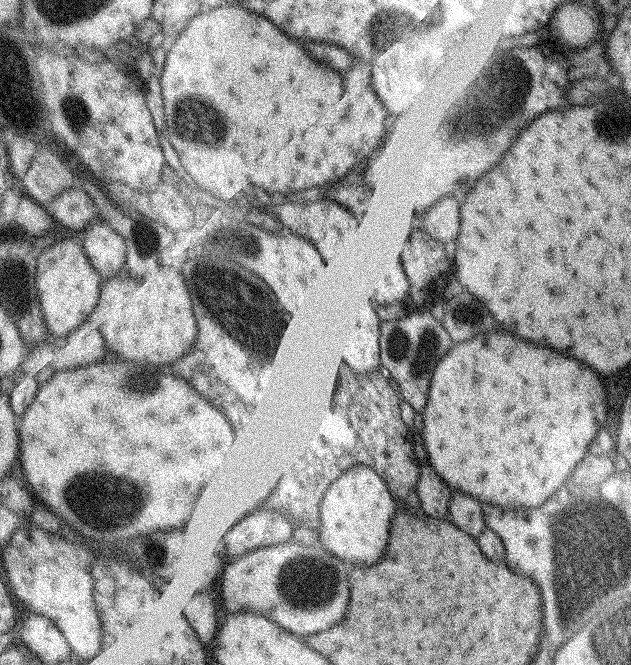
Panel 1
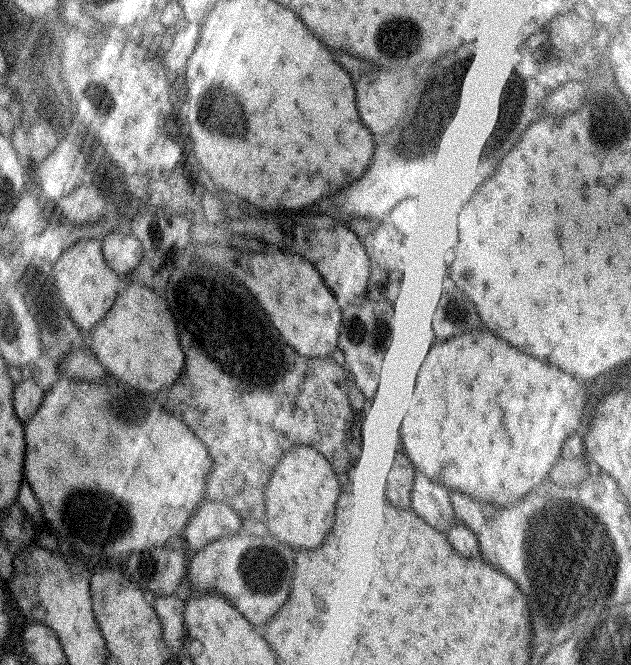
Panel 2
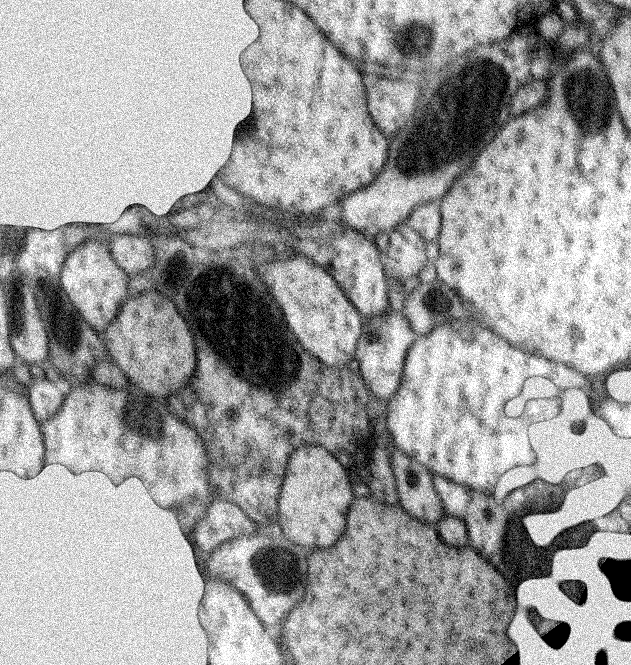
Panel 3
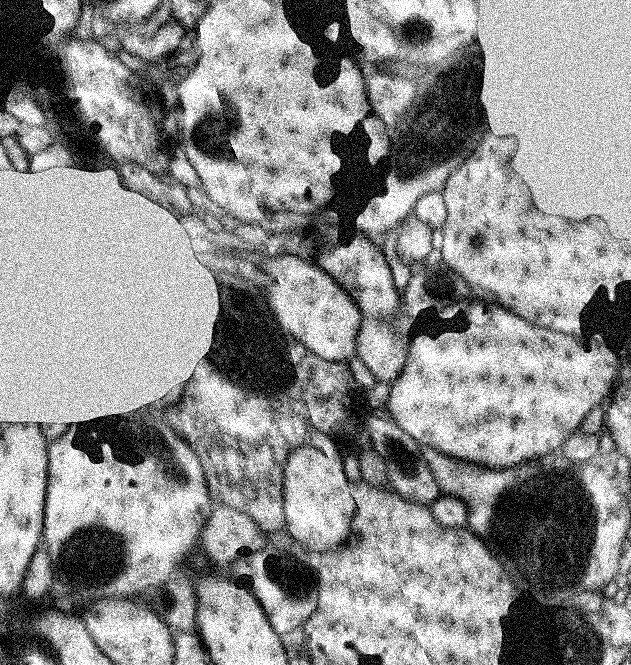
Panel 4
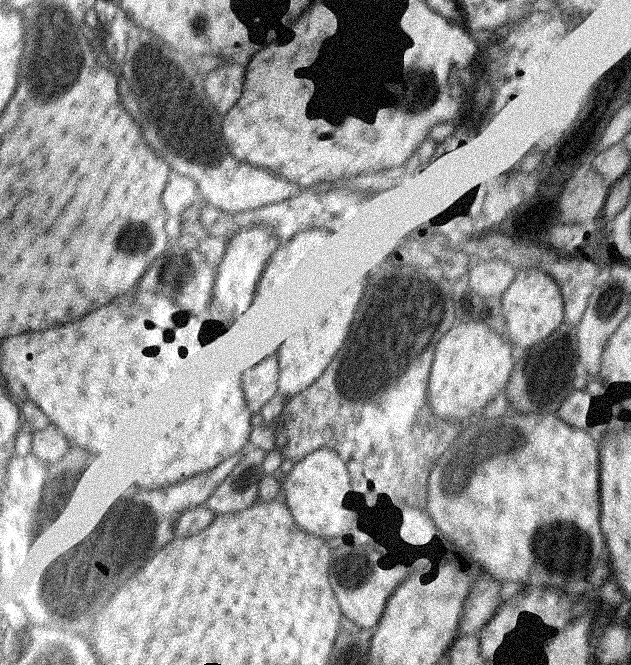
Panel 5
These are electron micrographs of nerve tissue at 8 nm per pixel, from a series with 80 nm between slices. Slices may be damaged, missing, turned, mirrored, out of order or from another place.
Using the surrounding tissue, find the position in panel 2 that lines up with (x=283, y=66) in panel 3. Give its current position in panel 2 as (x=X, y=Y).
(x=273, y=63)

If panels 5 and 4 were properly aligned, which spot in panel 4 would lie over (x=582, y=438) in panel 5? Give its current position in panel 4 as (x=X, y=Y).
(x=55, y=442)

